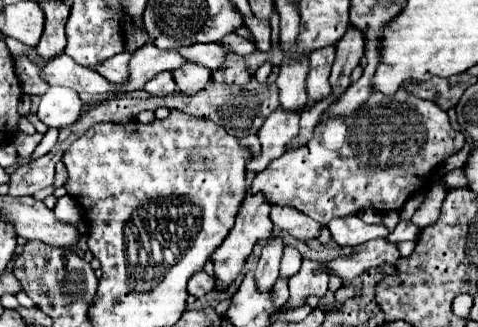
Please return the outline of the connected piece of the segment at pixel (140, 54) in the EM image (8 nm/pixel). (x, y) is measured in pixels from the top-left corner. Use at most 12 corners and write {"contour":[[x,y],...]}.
{"contour":[[146,43],[132,53],[124,89],[142,89],[160,71],[186,63]]}

